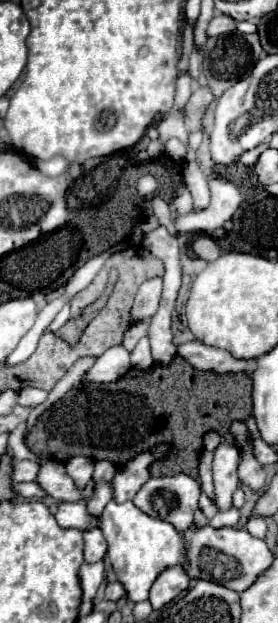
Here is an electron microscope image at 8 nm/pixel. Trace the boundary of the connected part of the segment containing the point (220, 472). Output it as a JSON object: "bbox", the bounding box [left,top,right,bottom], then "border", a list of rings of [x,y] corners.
{"bbox":[214,441,240,511],"border":[[[222,441],[220,447],[214,451],[214,487],[216,487],[216,507],[226,511],[232,507],[232,493],[236,491],[238,479],[238,463],[240,451],[232,445]]]}

